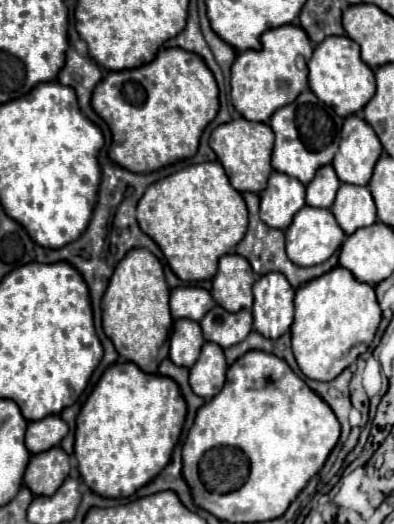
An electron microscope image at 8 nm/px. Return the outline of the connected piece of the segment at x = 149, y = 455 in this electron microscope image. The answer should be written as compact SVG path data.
M130 361L110 365L76 419L74 455L84 483L102 497L130 497L168 465L184 419L186 401L174 379L144 373Z

